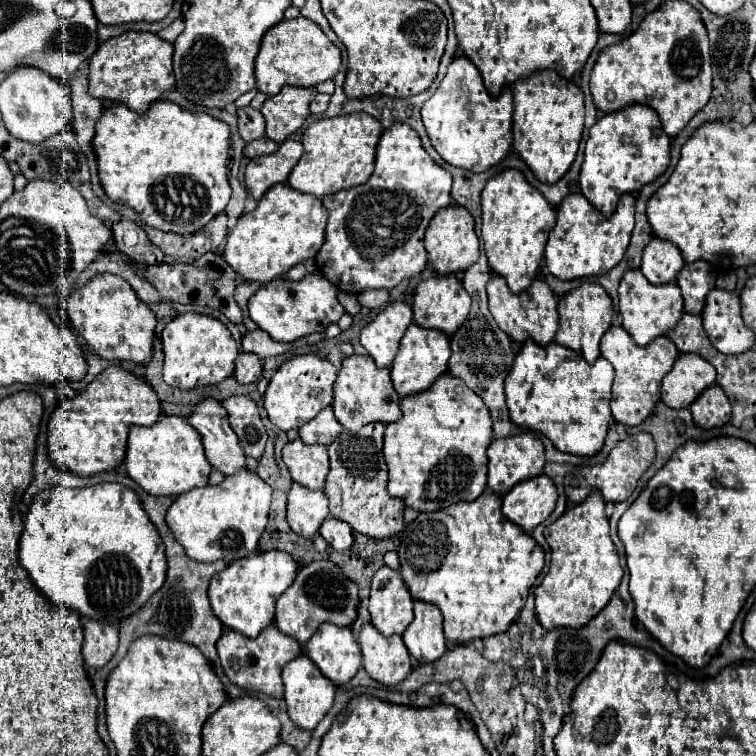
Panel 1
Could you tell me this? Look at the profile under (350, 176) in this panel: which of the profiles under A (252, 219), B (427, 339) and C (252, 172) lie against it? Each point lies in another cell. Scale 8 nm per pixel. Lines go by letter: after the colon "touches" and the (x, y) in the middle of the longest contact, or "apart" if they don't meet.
A: touches (303, 191)
B: apart
C: touches (296, 162)

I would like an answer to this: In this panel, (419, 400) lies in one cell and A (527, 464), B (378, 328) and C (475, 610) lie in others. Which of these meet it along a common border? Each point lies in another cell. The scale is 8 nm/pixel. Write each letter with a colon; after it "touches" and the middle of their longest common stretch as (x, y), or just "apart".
A: touches (487, 461)
B: apart
C: touches (454, 503)

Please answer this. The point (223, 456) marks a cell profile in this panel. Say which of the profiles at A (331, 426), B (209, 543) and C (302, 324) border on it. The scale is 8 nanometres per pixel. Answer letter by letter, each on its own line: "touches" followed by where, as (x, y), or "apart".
A: apart
B: touches (236, 471)
C: apart

